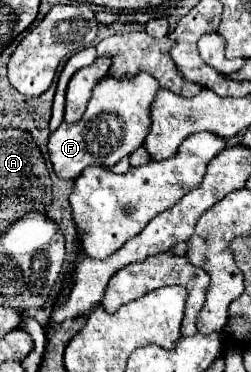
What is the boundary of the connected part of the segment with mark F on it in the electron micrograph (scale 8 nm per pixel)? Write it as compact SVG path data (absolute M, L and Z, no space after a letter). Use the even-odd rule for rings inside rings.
M138 74L134 80L126 80L126 78L116 80L112 76L102 78L92 92L92 98L88 102L88 108L86 108L82 120L78 120L76 124L64 124L62 122L60 128L50 134L48 152L50 152L50 160L52 160L56 176L64 178L64 180L74 180L88 166L112 168L124 156L130 156L136 148L140 148L144 144L144 138L148 134L148 128L150 128L150 104L152 104L158 90L160 90L160 86L150 74Z

